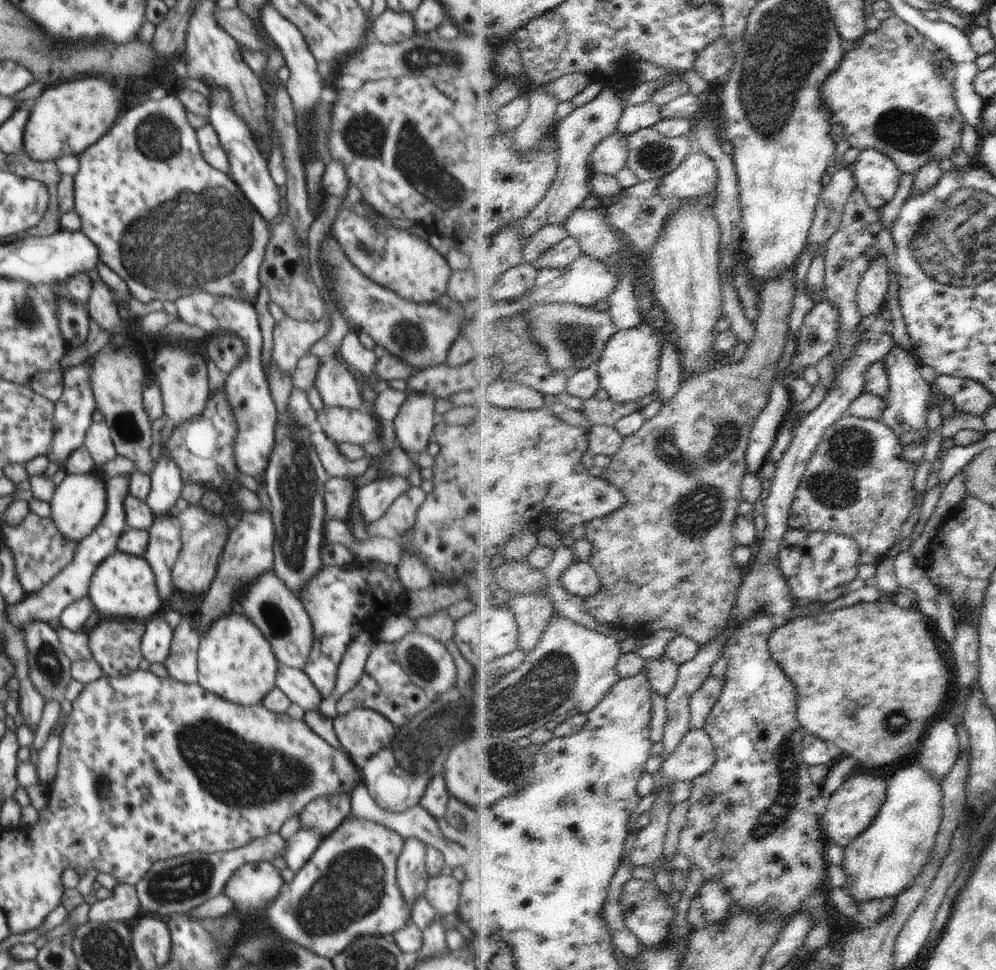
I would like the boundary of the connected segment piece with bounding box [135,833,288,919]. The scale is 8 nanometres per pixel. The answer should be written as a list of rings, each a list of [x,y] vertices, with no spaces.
[[[278,833],[266,836],[266,838],[256,838],[248,846],[242,846],[236,850],[206,854],[191,852],[154,862],[154,866],[148,869],[148,874],[135,884],[139,895],[140,913],[156,915],[163,919],[188,913],[194,908],[203,906],[207,900],[220,896],[226,882],[240,866],[246,863],[272,862],[278,856],[284,856],[286,848],[288,848],[288,839],[282,838]]]

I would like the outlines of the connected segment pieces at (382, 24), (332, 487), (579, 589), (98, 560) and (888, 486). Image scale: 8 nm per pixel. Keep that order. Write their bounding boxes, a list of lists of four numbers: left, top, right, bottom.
[[369,9,414,45],[324,476,357,522],[560,561,604,600],[4,476,129,632],[789,416,920,565]]

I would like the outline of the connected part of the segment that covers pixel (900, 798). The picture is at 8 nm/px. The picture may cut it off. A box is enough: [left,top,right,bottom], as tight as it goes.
[843,759,943,904]

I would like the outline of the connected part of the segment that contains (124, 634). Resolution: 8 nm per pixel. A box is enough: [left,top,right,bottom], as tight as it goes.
[87,618,145,678]

